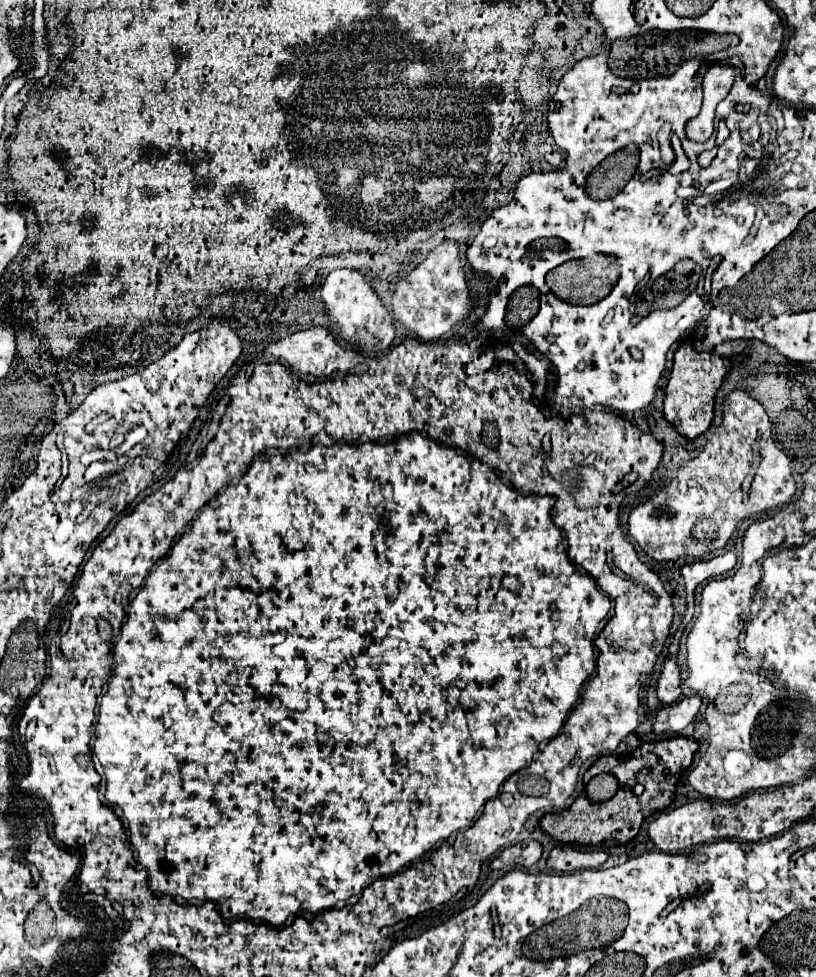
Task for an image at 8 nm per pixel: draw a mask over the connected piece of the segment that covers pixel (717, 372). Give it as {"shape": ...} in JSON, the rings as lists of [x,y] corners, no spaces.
{"shape":[[[690,341],[674,353],[674,367],[664,397],[664,419],[686,439],[694,439],[710,427],[714,411],[714,395],[730,369],[730,361],[712,353],[698,353]]]}

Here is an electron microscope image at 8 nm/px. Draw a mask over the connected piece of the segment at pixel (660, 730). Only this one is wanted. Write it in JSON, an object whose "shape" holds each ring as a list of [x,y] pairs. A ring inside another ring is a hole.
{"shape":[[[698,695],[686,697],[678,703],[660,707],[656,717],[654,717],[654,725],[652,725],[652,733],[658,739],[670,739],[674,735],[678,735],[698,713],[702,699]]]}

